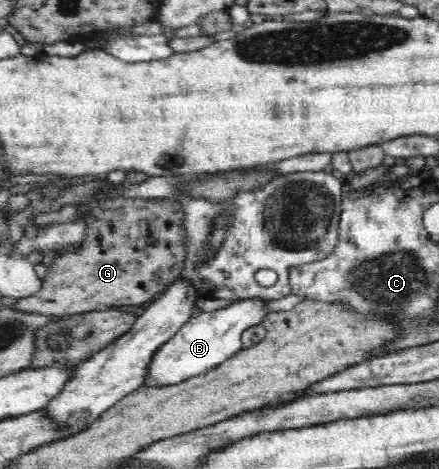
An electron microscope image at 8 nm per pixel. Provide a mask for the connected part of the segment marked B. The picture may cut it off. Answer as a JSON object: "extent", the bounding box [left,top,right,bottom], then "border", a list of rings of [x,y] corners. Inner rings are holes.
{"extent":[141,298,271,387],"border":[[[250,298],[233,302],[219,311],[196,314],[177,331],[175,336],[165,341],[155,351],[141,386],[159,387],[178,384],[190,377],[207,373],[227,359],[233,358],[233,355],[243,349],[241,335],[249,330],[249,327],[262,325],[271,315],[267,310],[269,302],[270,300],[262,298]]]}

